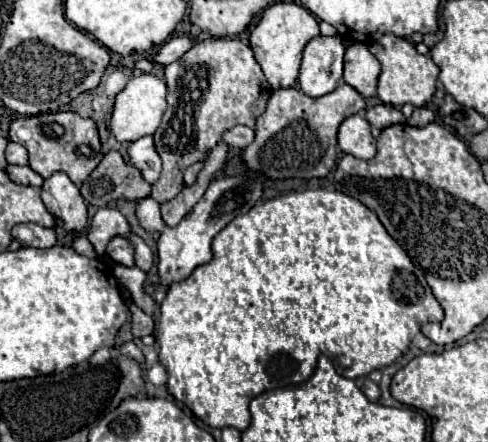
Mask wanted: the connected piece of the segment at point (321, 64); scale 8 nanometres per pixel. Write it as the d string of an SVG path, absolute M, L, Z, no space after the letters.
M316 36L304 48L300 66L300 88L306 96L330 94L342 80L344 42L340 36Z

